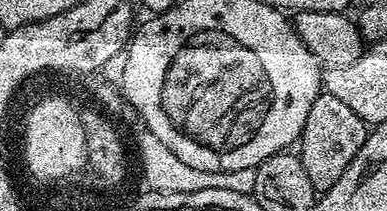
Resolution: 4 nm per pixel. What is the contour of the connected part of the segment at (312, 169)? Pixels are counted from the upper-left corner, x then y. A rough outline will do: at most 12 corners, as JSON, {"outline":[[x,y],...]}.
{"outline":[[315,97],[299,140],[314,192],[343,177],[366,134],[343,101]]}

